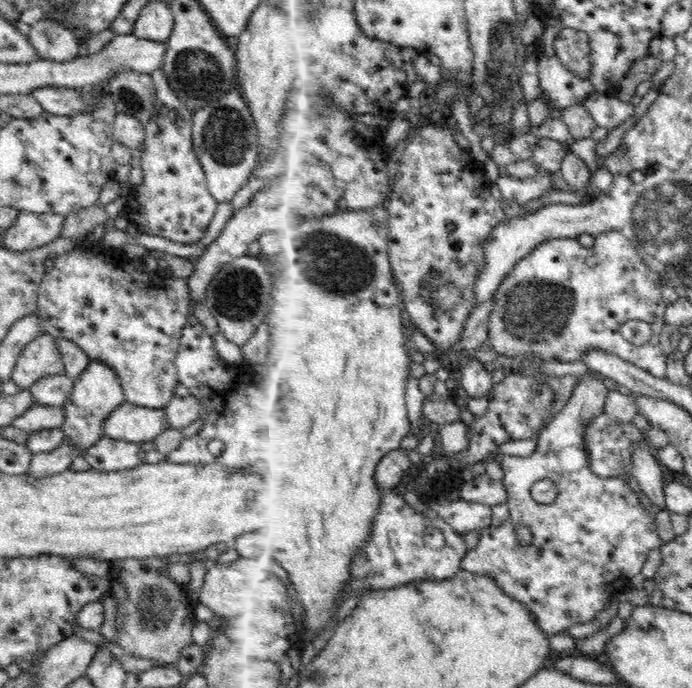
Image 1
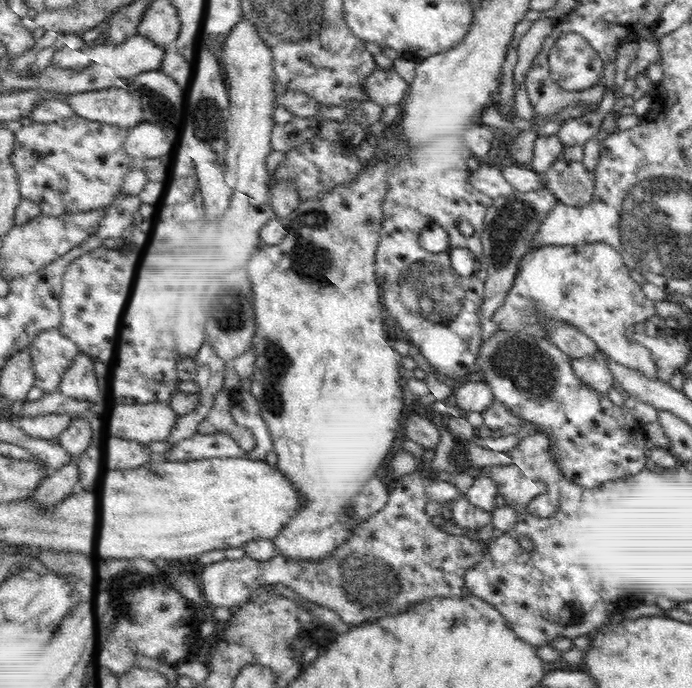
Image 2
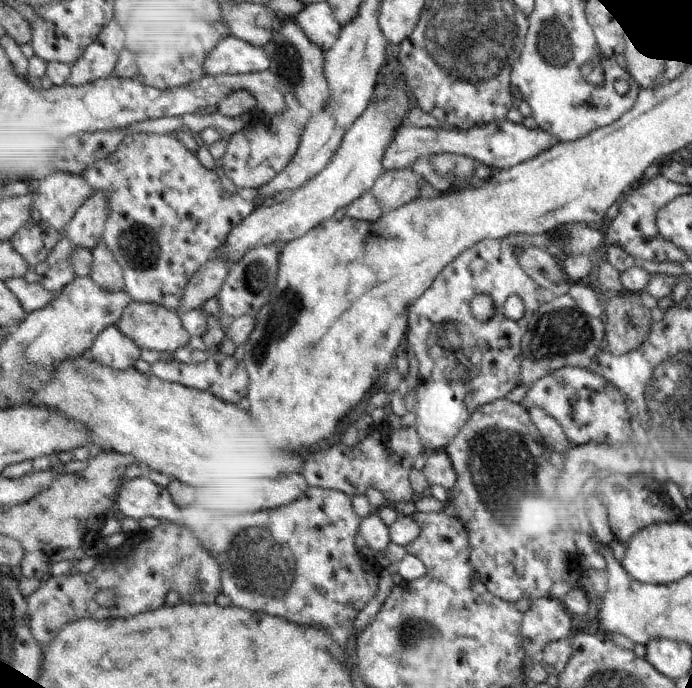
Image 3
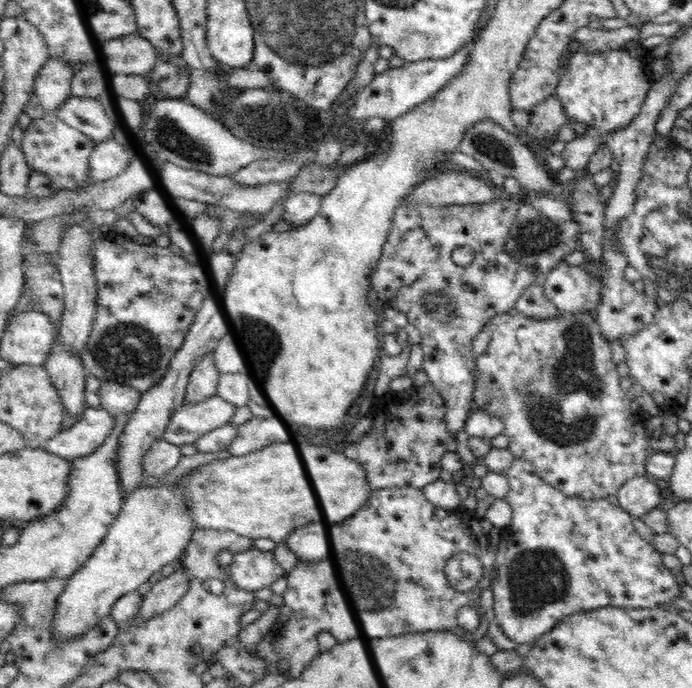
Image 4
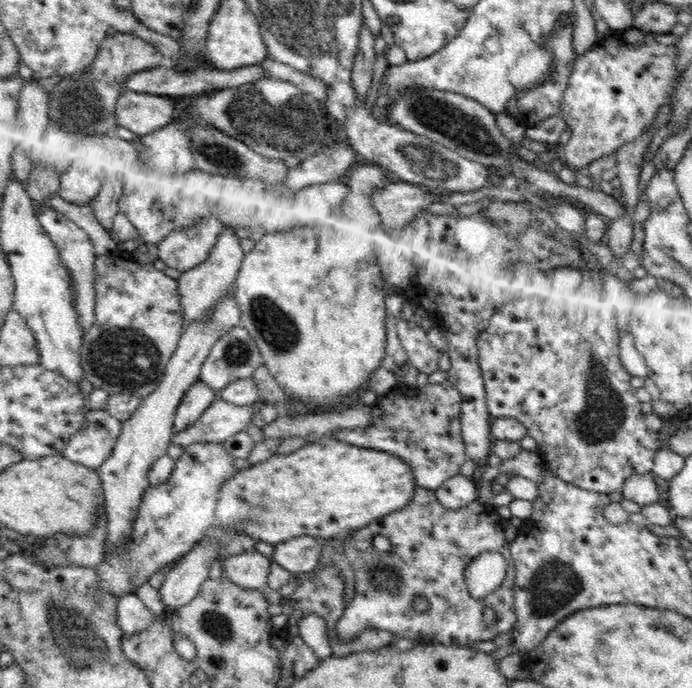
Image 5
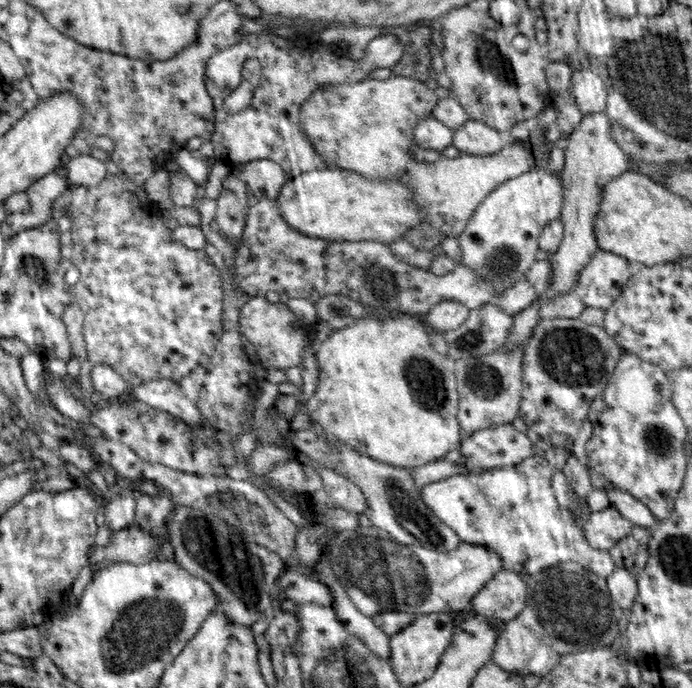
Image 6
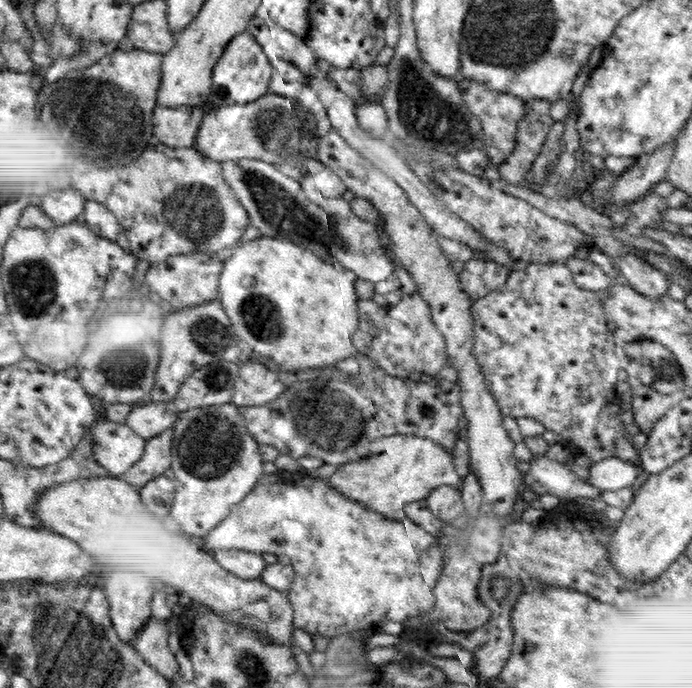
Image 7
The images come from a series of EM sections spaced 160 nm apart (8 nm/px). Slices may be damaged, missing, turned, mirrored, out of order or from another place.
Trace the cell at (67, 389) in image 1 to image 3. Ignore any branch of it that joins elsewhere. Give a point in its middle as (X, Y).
(87, 231)

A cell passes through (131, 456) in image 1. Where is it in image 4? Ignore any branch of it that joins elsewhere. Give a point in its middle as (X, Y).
(163, 457)

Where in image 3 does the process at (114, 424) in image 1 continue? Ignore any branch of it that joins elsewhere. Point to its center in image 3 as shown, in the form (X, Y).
(155, 328)

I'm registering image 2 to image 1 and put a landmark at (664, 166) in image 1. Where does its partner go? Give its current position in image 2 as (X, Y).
(654, 166)

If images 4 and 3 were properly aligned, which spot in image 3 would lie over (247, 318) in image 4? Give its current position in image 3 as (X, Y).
(287, 277)

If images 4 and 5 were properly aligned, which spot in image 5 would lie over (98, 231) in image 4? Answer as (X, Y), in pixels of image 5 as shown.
(90, 237)

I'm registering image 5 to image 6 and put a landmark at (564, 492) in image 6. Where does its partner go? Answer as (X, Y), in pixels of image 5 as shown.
(118, 224)

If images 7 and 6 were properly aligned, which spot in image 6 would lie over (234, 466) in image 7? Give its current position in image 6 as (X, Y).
(473, 244)

